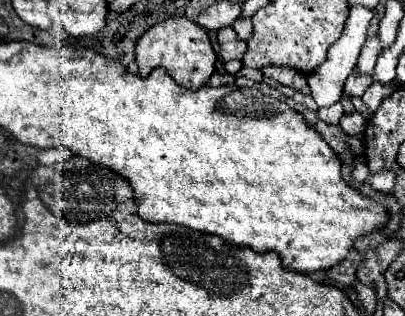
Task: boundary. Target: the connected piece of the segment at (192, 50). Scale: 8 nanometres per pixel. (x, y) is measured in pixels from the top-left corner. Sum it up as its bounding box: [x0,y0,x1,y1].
[135,16,217,90]

